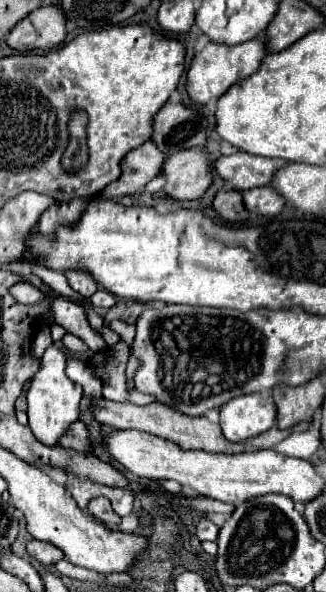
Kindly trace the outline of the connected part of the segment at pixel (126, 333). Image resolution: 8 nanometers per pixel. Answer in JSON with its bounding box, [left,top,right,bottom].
[111,321,135,349]

